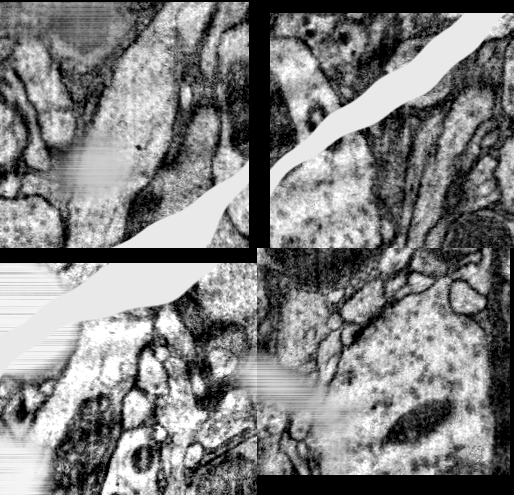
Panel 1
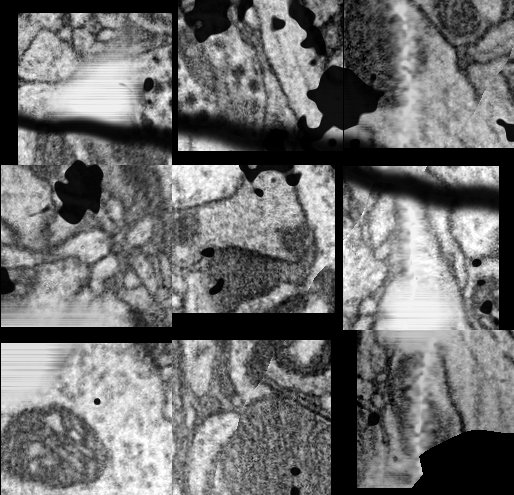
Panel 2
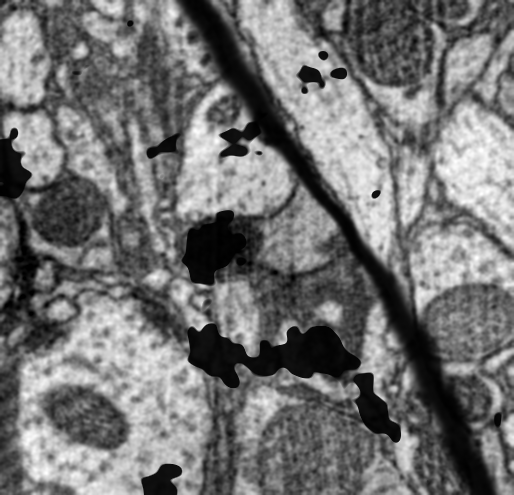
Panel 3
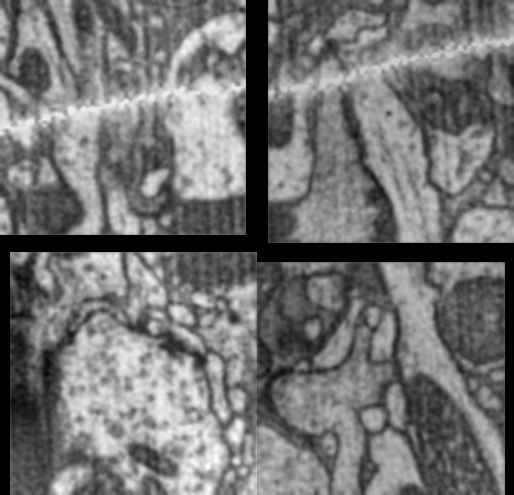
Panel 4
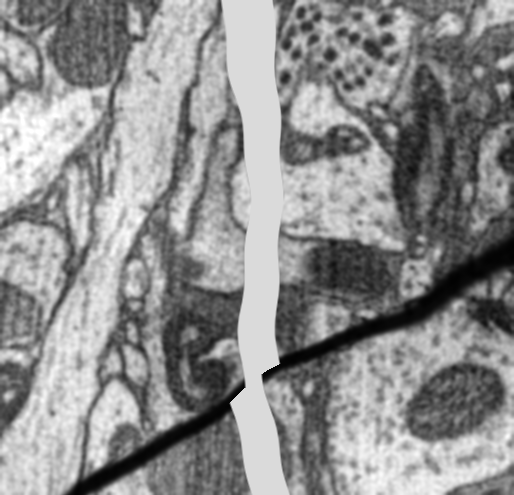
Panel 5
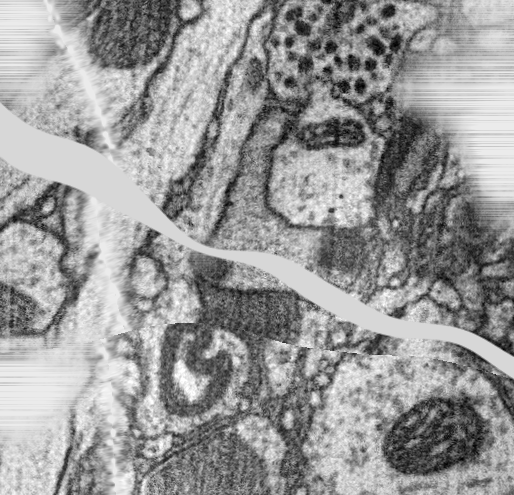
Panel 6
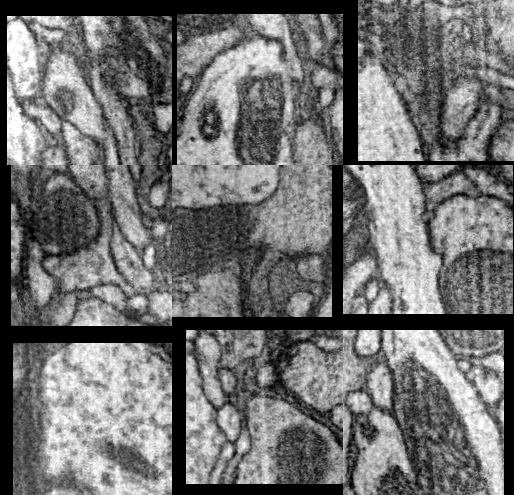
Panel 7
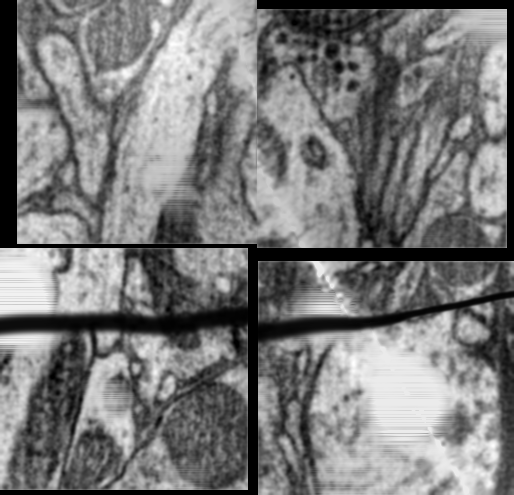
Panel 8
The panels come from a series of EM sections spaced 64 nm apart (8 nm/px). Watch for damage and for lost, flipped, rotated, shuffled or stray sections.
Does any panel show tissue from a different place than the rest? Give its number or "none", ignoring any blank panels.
none

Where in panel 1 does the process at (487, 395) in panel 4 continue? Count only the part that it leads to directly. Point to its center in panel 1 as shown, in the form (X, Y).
(17, 415)

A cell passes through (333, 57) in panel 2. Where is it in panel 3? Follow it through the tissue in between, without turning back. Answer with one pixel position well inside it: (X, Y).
(335, 14)

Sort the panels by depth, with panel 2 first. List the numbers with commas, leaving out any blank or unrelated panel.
2, 6, 5, 3, 8, 1, 7, 4

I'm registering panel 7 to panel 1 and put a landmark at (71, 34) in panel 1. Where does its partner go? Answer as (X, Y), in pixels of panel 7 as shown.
(434, 48)

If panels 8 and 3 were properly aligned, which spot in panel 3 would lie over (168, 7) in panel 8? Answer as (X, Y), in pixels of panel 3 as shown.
(334, 29)

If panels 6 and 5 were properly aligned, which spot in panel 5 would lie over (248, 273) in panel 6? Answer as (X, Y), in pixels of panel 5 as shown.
(227, 274)

